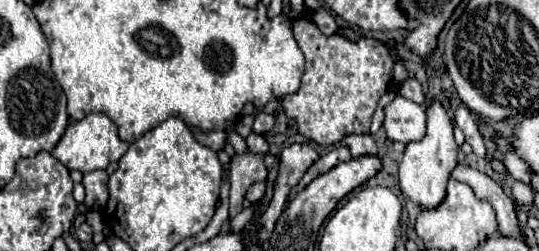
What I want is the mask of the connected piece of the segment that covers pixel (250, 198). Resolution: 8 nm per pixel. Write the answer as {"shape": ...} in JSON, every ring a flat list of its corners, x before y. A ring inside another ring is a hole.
{"shape":[[256,182,256,184,252,184,252,186,248,188,248,192,246,192,246,202,250,202,250,204,258,202,258,200,264,196,264,192,266,192,266,182]]}

